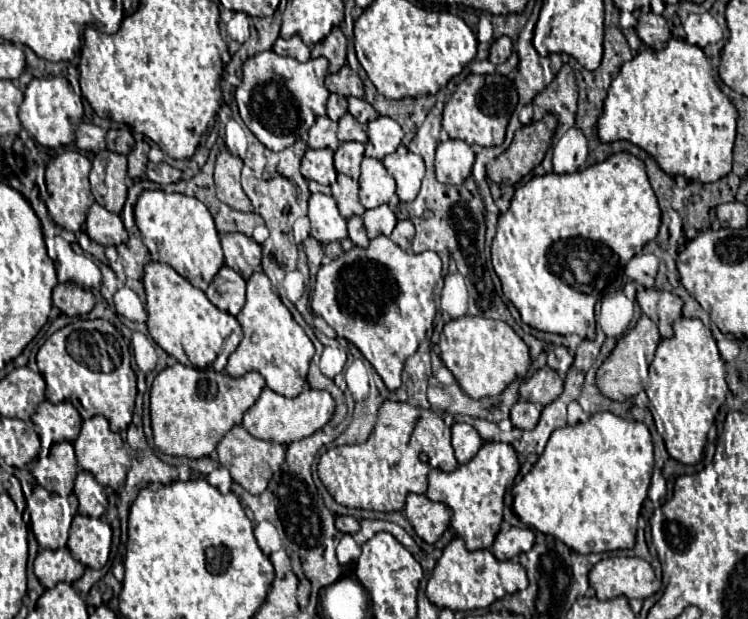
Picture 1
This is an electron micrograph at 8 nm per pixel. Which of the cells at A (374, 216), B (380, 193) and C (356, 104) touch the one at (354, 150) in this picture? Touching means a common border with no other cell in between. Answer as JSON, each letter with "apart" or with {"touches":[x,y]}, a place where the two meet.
{"A":"apart","B":{"touches":[360,168]},"C":"apart"}

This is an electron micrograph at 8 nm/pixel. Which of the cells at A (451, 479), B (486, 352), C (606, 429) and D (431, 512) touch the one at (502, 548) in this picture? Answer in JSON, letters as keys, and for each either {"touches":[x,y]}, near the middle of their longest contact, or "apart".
{"A":{"touches":[496,535]},"B":"apart","C":{"touches":[533,529]},"D":"apart"}

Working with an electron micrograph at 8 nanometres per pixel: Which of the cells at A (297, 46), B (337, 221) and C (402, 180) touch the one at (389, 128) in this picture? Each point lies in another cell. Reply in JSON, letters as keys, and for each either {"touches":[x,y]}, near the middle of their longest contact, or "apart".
{"A":"apart","B":"apart","C":{"touches":[388,154]}}

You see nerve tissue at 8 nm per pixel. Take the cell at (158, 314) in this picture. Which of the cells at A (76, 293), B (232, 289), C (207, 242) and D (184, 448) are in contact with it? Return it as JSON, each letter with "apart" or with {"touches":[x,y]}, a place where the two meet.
{"A":"apart","B":{"touches":[216,305]},"C":{"touches":[179,274]},"D":{"touches":[199,368]}}

